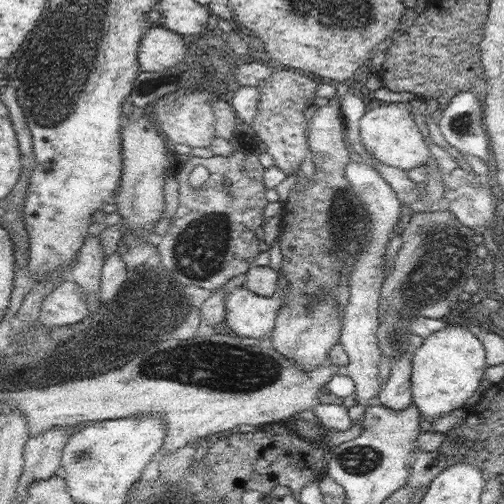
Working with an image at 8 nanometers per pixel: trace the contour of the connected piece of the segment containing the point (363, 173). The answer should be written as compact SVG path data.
M351 158L345 172L352 189L370 213L370 230L368 230L368 242L364 244L364 252L360 254L360 258L354 264L354 270L350 274L350 299L342 320L340 343L349 356L346 369L355 384L356 402L362 406L371 406L376 403L381 390L378 366L380 366L382 356L376 331L379 329L378 323L380 322L378 320L378 302L385 279L383 254L385 254L392 236L404 224L404 219L400 214L402 204L388 181L380 175L380 171L368 163L357 163Z

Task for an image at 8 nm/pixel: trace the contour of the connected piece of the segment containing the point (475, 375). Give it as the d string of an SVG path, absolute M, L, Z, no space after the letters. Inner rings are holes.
M446 326L443 329L433 332L424 339L422 345L413 349L412 361L412 403L420 410L421 418L434 422L436 418L450 414L458 408L466 408L468 400L478 384L483 380L486 364L486 350L478 336L473 334L466 326Z

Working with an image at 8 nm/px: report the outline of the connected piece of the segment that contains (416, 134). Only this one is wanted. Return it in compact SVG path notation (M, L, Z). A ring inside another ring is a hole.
M409 102L386 103L375 109L366 110L359 120L360 140L366 151L383 164L407 172L424 165L431 156L427 146L428 141L422 136L410 106Z

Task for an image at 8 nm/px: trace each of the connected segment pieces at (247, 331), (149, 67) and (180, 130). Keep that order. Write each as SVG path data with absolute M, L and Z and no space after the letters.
M245 285L226 292L228 326L241 338L268 340L274 330L277 312L283 305L282 288L270 297L256 295Z
M155 24L141 39L137 60L144 72L164 72L188 58L183 36L171 32L165 24Z
M197 87L191 90L180 89L174 93L159 99L155 106L152 116L156 116L157 127L161 133L174 143L183 144L185 146L206 148L210 146L212 139L216 136L216 128L214 128L214 112L212 105L214 90L209 87Z

